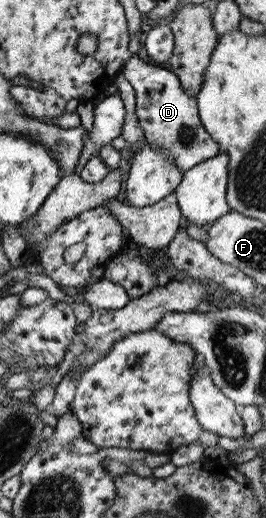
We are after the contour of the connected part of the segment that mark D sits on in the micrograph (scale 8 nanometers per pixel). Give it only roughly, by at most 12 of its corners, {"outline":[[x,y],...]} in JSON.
{"outline":[[134,56],[144,142],[181,174],[221,152],[201,125],[196,97],[175,73]]}

